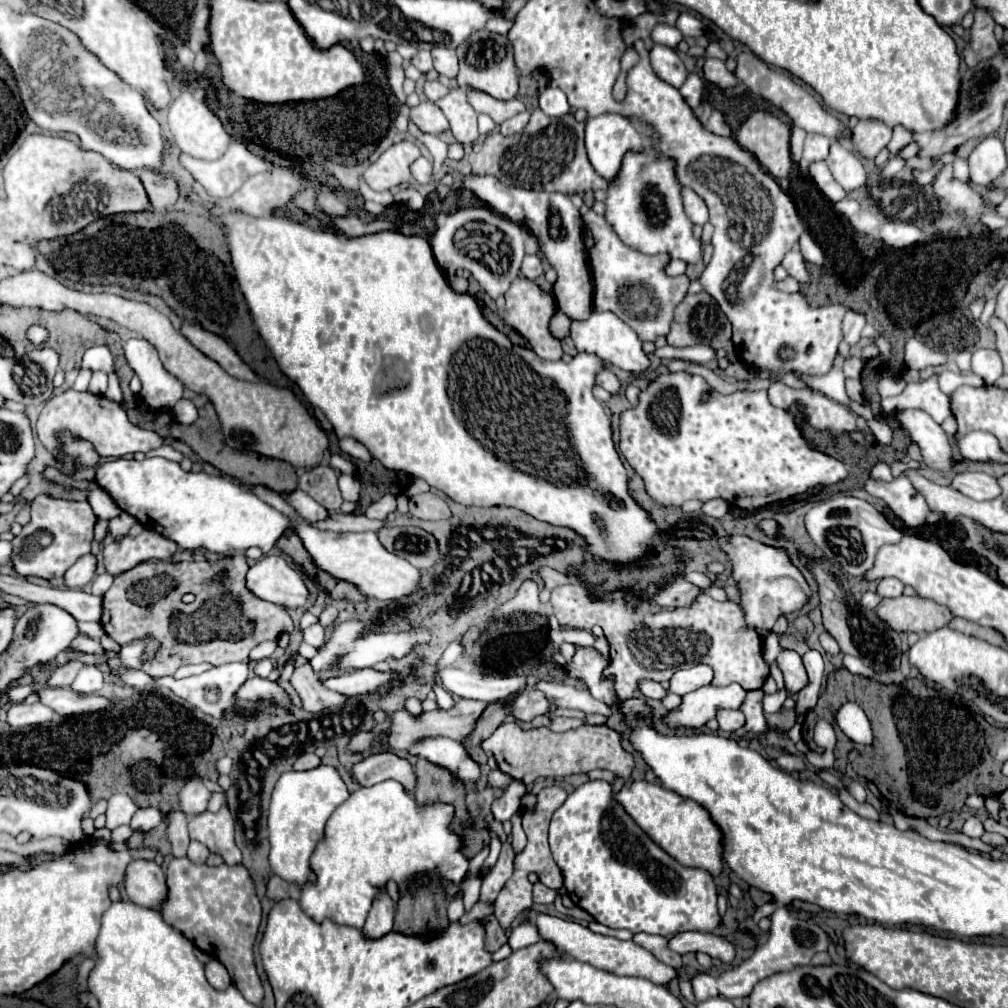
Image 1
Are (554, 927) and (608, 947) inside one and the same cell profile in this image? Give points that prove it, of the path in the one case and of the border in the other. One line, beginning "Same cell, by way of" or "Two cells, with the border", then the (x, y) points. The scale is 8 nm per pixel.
Same cell, by way of (581, 948)

